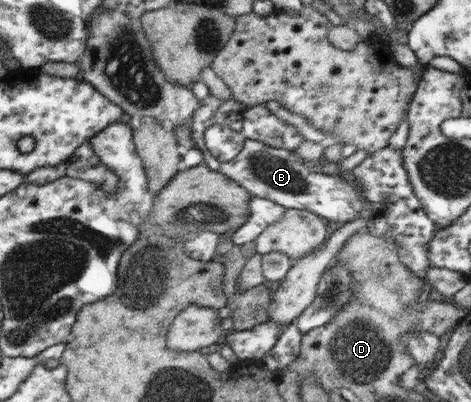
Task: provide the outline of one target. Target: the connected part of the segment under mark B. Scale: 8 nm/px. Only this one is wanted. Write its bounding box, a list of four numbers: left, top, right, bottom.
[188,92,438,310]

